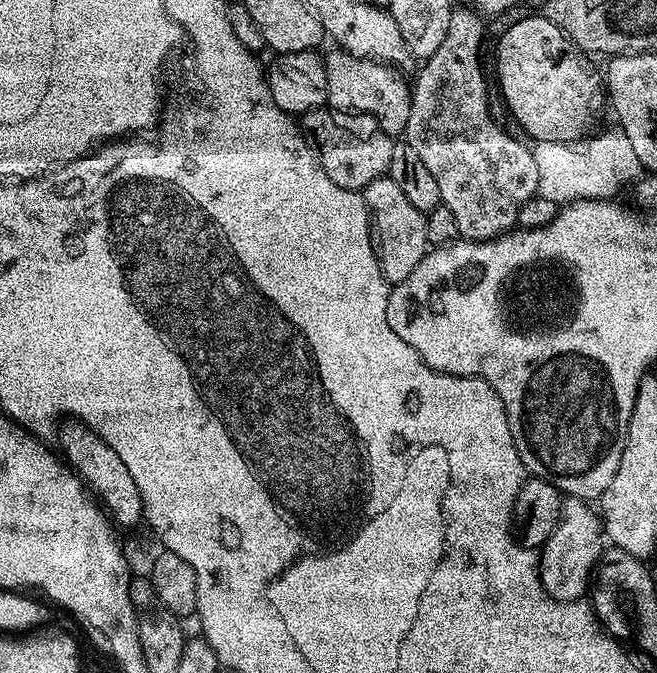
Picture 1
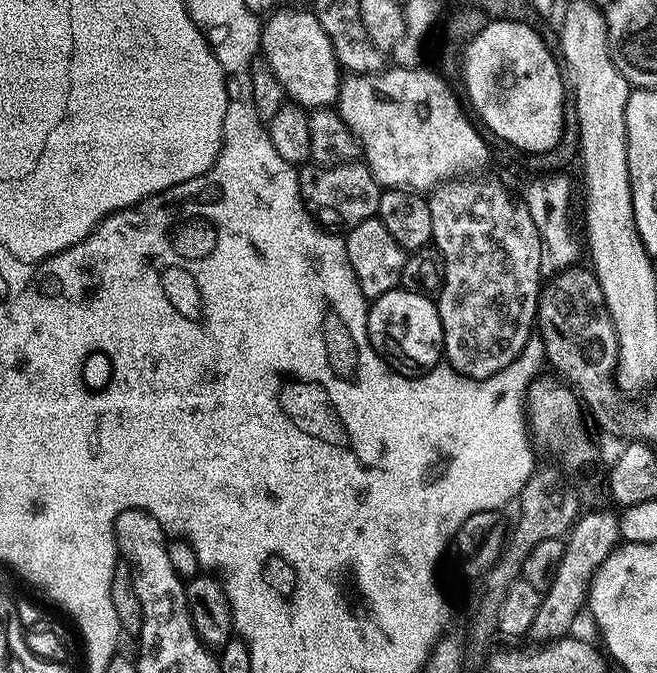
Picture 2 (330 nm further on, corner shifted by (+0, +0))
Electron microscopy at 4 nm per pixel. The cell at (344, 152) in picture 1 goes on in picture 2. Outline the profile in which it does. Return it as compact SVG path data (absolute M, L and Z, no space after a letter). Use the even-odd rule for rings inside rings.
M308 162L299 169L298 175L300 196L307 204L309 212L315 216L316 223L322 228L347 230L358 226L358 222L373 219L378 213L382 185L363 162L329 165Z

